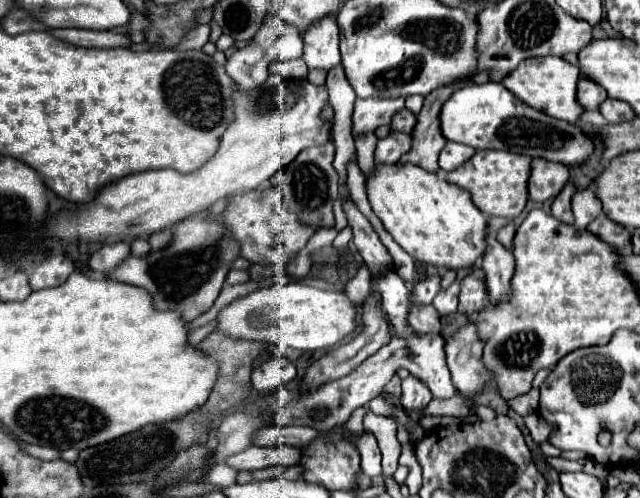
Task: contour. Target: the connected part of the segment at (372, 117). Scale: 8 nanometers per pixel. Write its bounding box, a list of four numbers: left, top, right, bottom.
[354,99,404,133]

